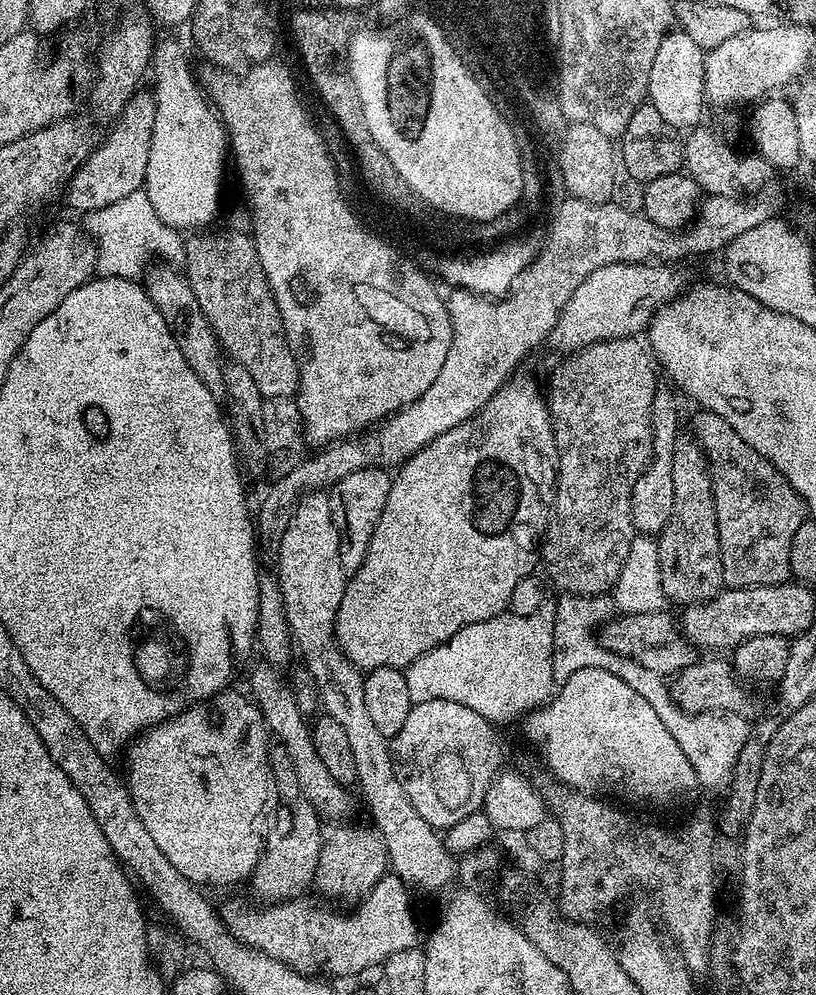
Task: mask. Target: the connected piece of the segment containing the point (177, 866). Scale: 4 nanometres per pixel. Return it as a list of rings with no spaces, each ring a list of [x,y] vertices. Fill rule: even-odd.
[[[232,691],[219,692],[207,702],[193,703],[193,708],[185,712],[183,709],[172,719],[147,729],[127,749],[126,783],[142,826],[158,842],[158,850],[166,854],[170,866],[197,886],[247,881],[262,851],[262,832],[260,836],[256,823],[264,812],[268,796],[270,800],[270,733],[255,703],[247,695],[239,696]]]

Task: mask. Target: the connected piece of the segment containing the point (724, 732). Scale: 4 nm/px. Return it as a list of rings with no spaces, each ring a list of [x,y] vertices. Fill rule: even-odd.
[[[564,594],[555,601],[554,642],[552,643],[552,679],[562,685],[578,670],[601,668],[626,682],[634,694],[642,694],[650,706],[654,706],[654,714],[662,718],[662,726],[670,730],[674,742],[686,754],[686,762],[694,766],[697,785],[702,789],[716,788],[727,781],[738,762],[738,754],[742,754],[742,746],[746,746],[750,735],[748,720],[736,712],[684,712],[672,700],[670,684],[657,672],[648,672],[646,666],[634,662],[630,658],[620,656],[605,648],[598,629],[605,622],[613,619],[614,604],[607,595],[574,596]],[[608,599],[608,600],[607,600]]]

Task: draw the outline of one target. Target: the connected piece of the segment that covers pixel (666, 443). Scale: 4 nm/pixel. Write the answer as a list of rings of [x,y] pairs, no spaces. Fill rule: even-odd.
[[[658,390],[654,394],[652,407],[652,459],[648,467],[634,482],[632,491],[632,524],[637,533],[658,534],[670,522],[670,510],[674,510],[674,474],[672,473],[672,459],[676,445],[676,400],[670,393]]]

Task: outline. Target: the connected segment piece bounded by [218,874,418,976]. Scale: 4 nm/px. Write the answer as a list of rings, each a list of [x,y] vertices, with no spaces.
[[[385,874],[378,881],[376,885],[368,892],[368,895],[359,901],[357,912],[352,912],[349,916],[343,916],[340,912],[331,912],[328,908],[319,908],[314,901],[309,898],[297,898],[294,900],[285,900],[283,902],[272,902],[267,906],[260,906],[264,908],[251,908],[248,904],[239,904],[236,900],[228,900],[224,904],[224,909],[220,908],[218,915],[224,922],[224,927],[228,929],[234,939],[241,940],[243,944],[247,944],[250,948],[257,948],[259,952],[265,952],[270,958],[274,958],[278,962],[282,962],[288,968],[292,968],[295,972],[301,974],[316,974],[316,971],[321,968],[328,976],[348,976],[351,972],[364,972],[367,968],[383,965],[384,961],[388,959],[390,954],[398,954],[398,950],[406,950],[407,948],[417,947],[416,941],[416,920],[412,917],[412,908],[408,905],[408,892],[403,880],[395,874]]]

